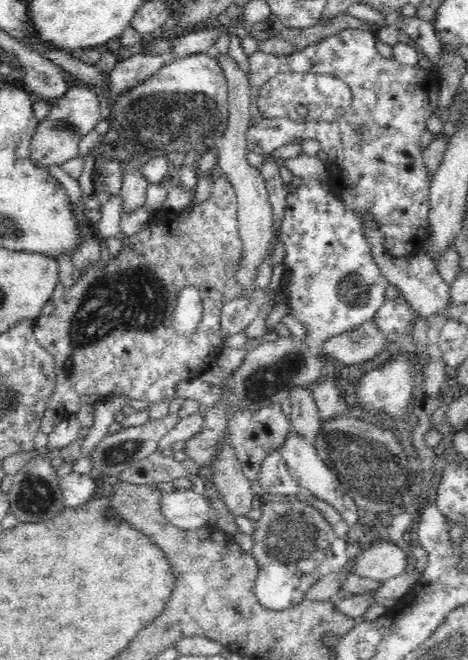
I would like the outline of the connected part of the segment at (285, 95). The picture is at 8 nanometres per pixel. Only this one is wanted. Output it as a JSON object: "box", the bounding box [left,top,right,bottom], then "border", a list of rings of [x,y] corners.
{"box":[257,72,352,121],"border":[[[280,72],[262,86],[257,106],[264,118],[284,117],[299,121],[302,117],[296,108],[302,104],[308,109],[308,120],[332,121],[338,120],[350,108],[352,100],[352,89],[335,76],[311,72]]]}

